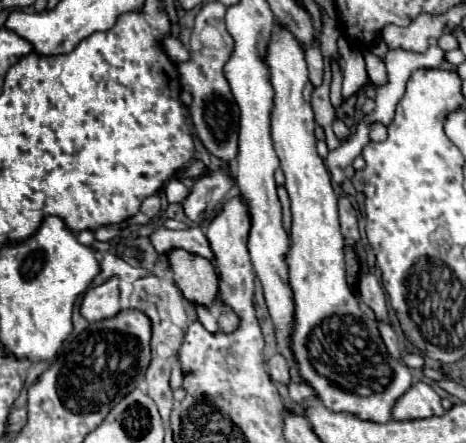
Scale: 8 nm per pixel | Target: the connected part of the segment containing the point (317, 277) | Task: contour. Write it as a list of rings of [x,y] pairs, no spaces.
[[[281,28],[271,34],[267,48],[267,64],[271,70],[271,84],[275,88],[275,106],[271,110],[271,136],[275,144],[275,152],[281,160],[281,170],[285,174],[285,188],[291,200],[291,248],[285,256],[289,268],[289,284],[293,290],[295,316],[293,316],[293,332],[291,332],[291,350],[295,356],[295,366],[305,384],[309,384],[321,404],[333,412],[349,412],[361,420],[369,422],[387,422],[391,420],[391,408],[395,400],[411,388],[409,368],[389,356],[375,318],[369,318],[347,282],[345,274],[345,244],[339,226],[339,210],[337,196],[331,186],[329,170],[325,162],[319,158],[315,150],[315,120],[311,110],[311,92],[313,86],[307,78],[307,64],[303,46],[295,40],[295,36]]]

